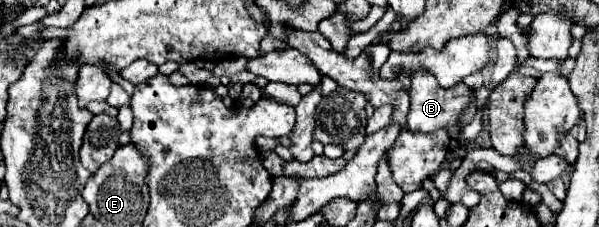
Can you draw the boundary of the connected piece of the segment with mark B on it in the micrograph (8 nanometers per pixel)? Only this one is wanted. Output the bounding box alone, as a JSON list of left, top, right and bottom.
[407,70,473,141]

